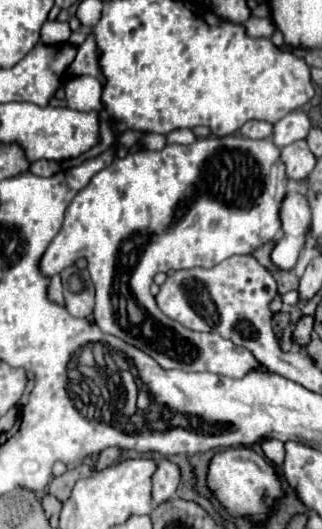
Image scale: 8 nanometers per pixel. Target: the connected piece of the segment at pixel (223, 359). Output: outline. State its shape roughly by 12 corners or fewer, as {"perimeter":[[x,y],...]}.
{"perimeter":[[273,138],[115,158],[39,260],[89,258],[95,324],[161,368],[243,378],[247,348],[161,314],[157,272],[281,232]]}

